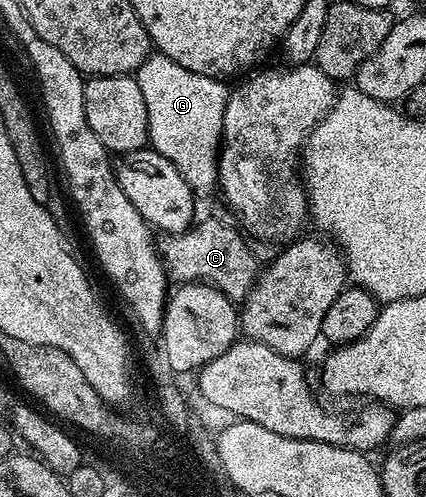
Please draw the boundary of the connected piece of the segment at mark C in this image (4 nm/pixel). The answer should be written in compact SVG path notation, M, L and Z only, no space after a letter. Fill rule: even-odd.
M202 219L180 235L165 234L159 240L158 250L164 270L169 280L177 284L206 283L230 300L243 301L256 284L258 274L256 255L248 248L249 240L220 219Z

